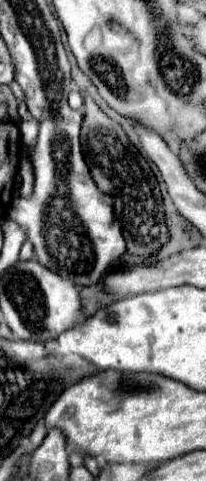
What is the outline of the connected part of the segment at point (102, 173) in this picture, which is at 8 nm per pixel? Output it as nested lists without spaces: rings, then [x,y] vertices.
[[[90,97],[84,99],[84,107],[86,115],[82,123],[80,141],[82,141],[82,151],[86,151],[84,153],[86,165],[98,189],[114,199],[114,215],[122,227],[128,253],[148,259],[168,241],[162,195],[156,177],[152,175],[146,159],[130,143],[128,135],[118,123],[114,123],[108,115],[104,115]]]

